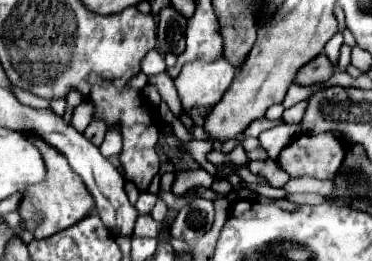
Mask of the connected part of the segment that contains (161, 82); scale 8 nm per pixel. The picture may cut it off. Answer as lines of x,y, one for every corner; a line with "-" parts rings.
160,73
160,75
152,75
148,77
148,83
154,83
162,95
162,101
170,107
170,111
174,113
176,119
180,119
182,115
182,105
180,105
180,99
178,99
178,93
176,93
176,87
172,83
170,77
166,77
166,73

